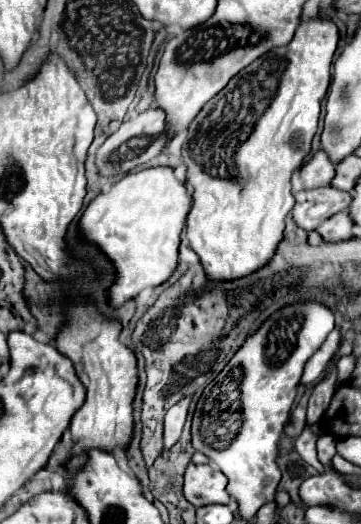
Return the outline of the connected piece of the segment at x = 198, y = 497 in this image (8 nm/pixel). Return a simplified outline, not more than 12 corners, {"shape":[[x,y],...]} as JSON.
{"shape":[[189,463],[185,499],[195,507],[229,503],[227,477]]}

